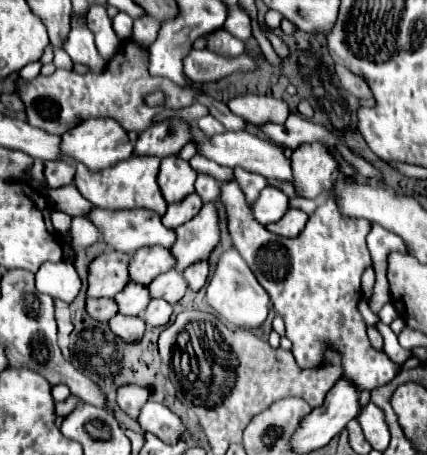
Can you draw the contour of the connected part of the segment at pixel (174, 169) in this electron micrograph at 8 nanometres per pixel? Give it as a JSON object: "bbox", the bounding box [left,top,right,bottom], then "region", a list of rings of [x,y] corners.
{"bbox":[158,155,198,203],"region":[[[178,155],[166,157],[160,163],[160,175],[158,175],[158,185],[162,189],[162,195],[168,203],[178,203],[190,191],[194,191],[198,173],[190,167],[188,161],[178,159]]]}

